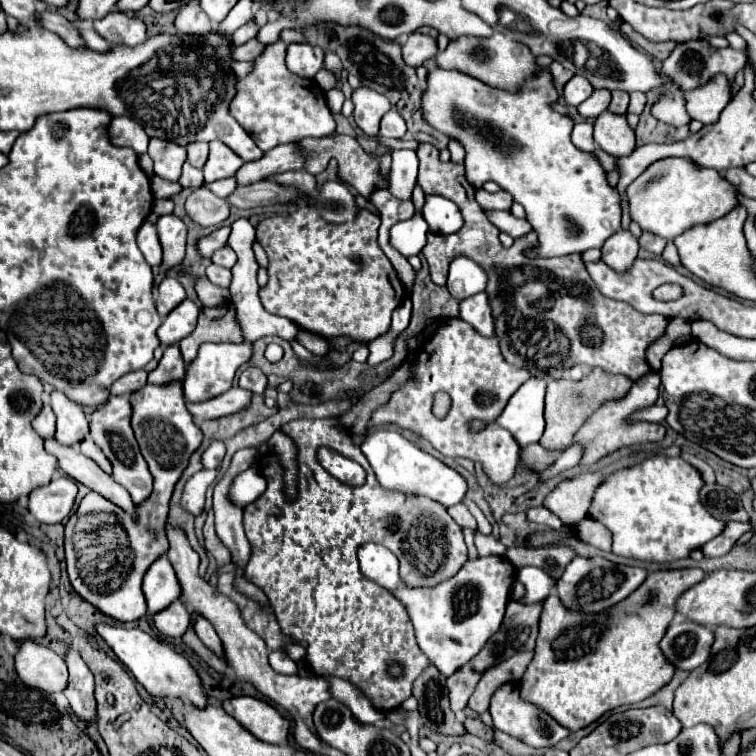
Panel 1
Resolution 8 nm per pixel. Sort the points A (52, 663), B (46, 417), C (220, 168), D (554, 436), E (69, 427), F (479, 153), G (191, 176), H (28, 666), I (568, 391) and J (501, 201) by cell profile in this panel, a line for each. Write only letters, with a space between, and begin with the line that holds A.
A H
B
C
D I
E
F
G
J

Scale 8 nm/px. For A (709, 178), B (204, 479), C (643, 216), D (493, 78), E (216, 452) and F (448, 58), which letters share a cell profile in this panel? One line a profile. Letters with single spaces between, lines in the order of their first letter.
A C
B
D F
E

